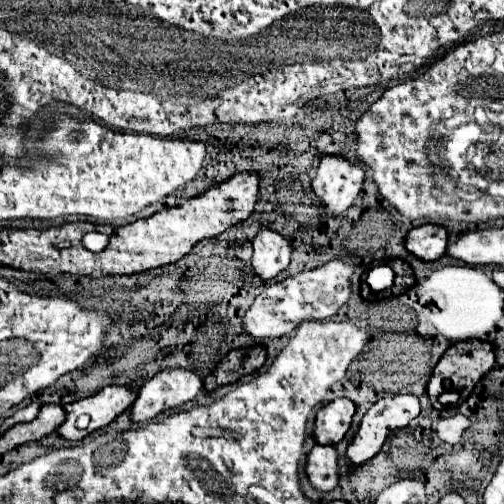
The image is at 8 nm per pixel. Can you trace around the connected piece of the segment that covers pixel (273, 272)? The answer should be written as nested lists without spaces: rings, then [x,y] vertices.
[[[260,230],[254,238],[252,270],[262,280],[268,282],[276,278],[290,264],[290,244],[288,240],[274,230]]]

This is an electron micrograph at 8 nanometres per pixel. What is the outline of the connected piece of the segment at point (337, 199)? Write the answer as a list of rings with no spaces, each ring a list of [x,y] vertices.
[[[324,156],[312,180],[312,190],[326,208],[326,218],[336,218],[346,212],[362,190],[364,170],[352,166],[340,156]]]

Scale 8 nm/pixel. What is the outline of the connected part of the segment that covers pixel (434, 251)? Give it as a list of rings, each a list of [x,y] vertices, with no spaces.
[[[434,224],[412,228],[404,240],[406,250],[424,262],[438,260],[444,254],[446,244],[448,244],[448,232],[442,226]]]

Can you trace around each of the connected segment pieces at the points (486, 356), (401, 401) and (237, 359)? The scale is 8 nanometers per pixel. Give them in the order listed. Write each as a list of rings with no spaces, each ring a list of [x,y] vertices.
[[[468,340],[468,342],[462,342],[462,344],[450,346],[450,348],[444,352],[444,356],[440,358],[440,362],[436,364],[436,368],[434,368],[434,372],[432,372],[432,378],[430,378],[430,382],[428,382],[428,396],[430,396],[430,400],[432,400],[432,406],[440,410],[442,406],[438,404],[438,396],[440,396],[442,392],[450,392],[450,390],[458,392],[458,394],[460,394],[460,400],[464,402],[464,400],[470,396],[472,388],[480,382],[480,378],[482,378],[492,366],[494,366],[494,346],[492,346],[492,344],[482,344],[480,340]]]
[[[388,394],[384,398],[380,398],[362,418],[360,422],[360,428],[358,432],[354,434],[348,450],[346,450],[346,458],[348,458],[348,468],[354,470],[362,464],[366,464],[368,460],[372,460],[380,450],[382,450],[382,444],[386,442],[386,438],[390,436],[392,430],[396,428],[404,428],[408,426],[416,416],[420,414],[420,402],[416,396],[410,396],[410,394]]]
[[[250,346],[232,350],[210,376],[204,378],[204,392],[214,392],[220,386],[238,382],[242,376],[256,372],[262,368],[266,360],[266,348],[264,346]]]

